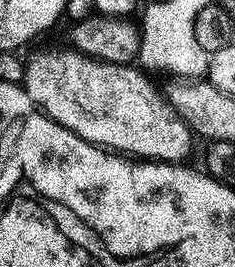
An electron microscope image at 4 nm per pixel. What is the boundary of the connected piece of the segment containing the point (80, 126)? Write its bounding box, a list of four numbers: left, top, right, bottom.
[21,48,193,163]

